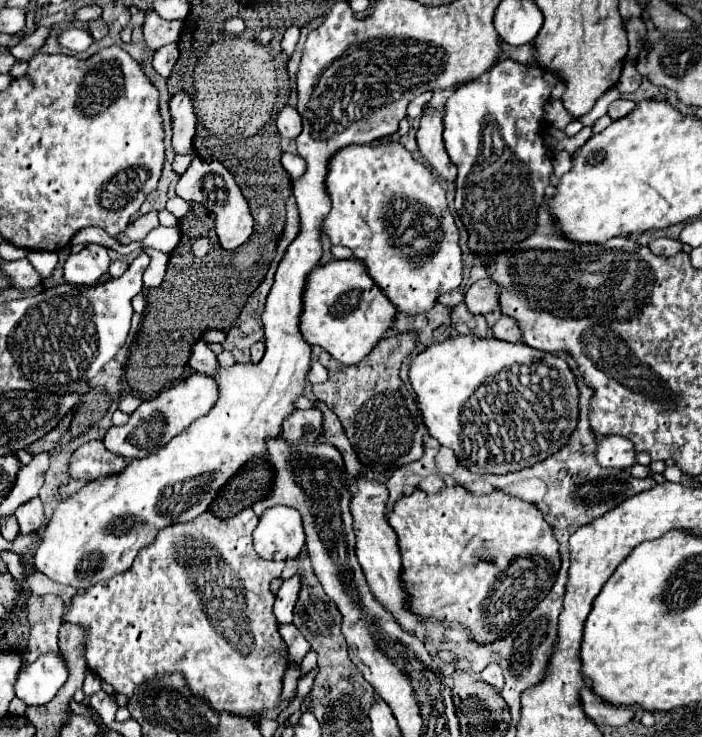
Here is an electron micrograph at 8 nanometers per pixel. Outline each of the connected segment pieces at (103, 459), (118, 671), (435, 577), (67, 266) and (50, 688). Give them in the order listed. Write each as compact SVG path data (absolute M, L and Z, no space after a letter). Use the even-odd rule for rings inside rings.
M90 441L86 445L82 445L70 461L70 475L78 481L94 481L100 475L110 475L110 473L118 473L128 465L128 461L124 457L116 457L112 455L104 443L98 441Z
M244 509L230 519L202 513L194 521L158 531L158 539L140 549L126 573L78 593L64 619L86 629L88 667L102 681L110 683L114 691L126 693L126 697L134 693L136 685L156 679L156 675L162 677L178 671L186 677L192 693L216 711L258 719L252 711L276 707L286 671L286 645L278 635L278 623L272 613L274 593L270 591L270 581L280 577L284 563L258 557L252 545L256 525L258 517L252 509Z
M462 485L444 487L434 495L414 489L412 495L402 497L394 505L392 513L388 513L388 523L398 535L402 585L410 593L410 609L424 619L444 621L448 625L458 623L474 641L478 641L476 635L486 635L490 641L508 637L512 625L550 593L550 585L554 585L560 571L560 545L554 539L552 527L532 503L510 497L504 491L476 497ZM534 559L538 567L532 567Z
M88 245L64 263L64 279L72 285L92 287L108 271L110 257L102 245Z
M58 653L40 655L34 663L20 669L14 691L26 705L46 705L68 679L66 663Z

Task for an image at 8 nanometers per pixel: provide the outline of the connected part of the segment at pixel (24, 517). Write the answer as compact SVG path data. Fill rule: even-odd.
M34 497L26 503L20 505L20 509L14 513L18 517L20 523L20 533L28 535L28 533L36 533L42 529L42 519L44 519L44 511L42 511L42 501L40 497Z

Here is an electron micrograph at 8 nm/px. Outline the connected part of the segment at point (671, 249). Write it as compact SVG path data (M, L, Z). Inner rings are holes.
M660 237L660 239L654 239L648 245L648 249L654 255L676 255L678 251L682 251L682 243L676 239L670 239L670 237Z

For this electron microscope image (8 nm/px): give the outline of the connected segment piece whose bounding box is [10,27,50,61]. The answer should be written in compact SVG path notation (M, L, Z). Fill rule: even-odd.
M38 27L32 35L22 37L14 47L10 47L10 55L16 57L18 61L32 59L38 53L38 49L44 45L44 41L48 37L48 31L50 29L46 29L46 27Z

